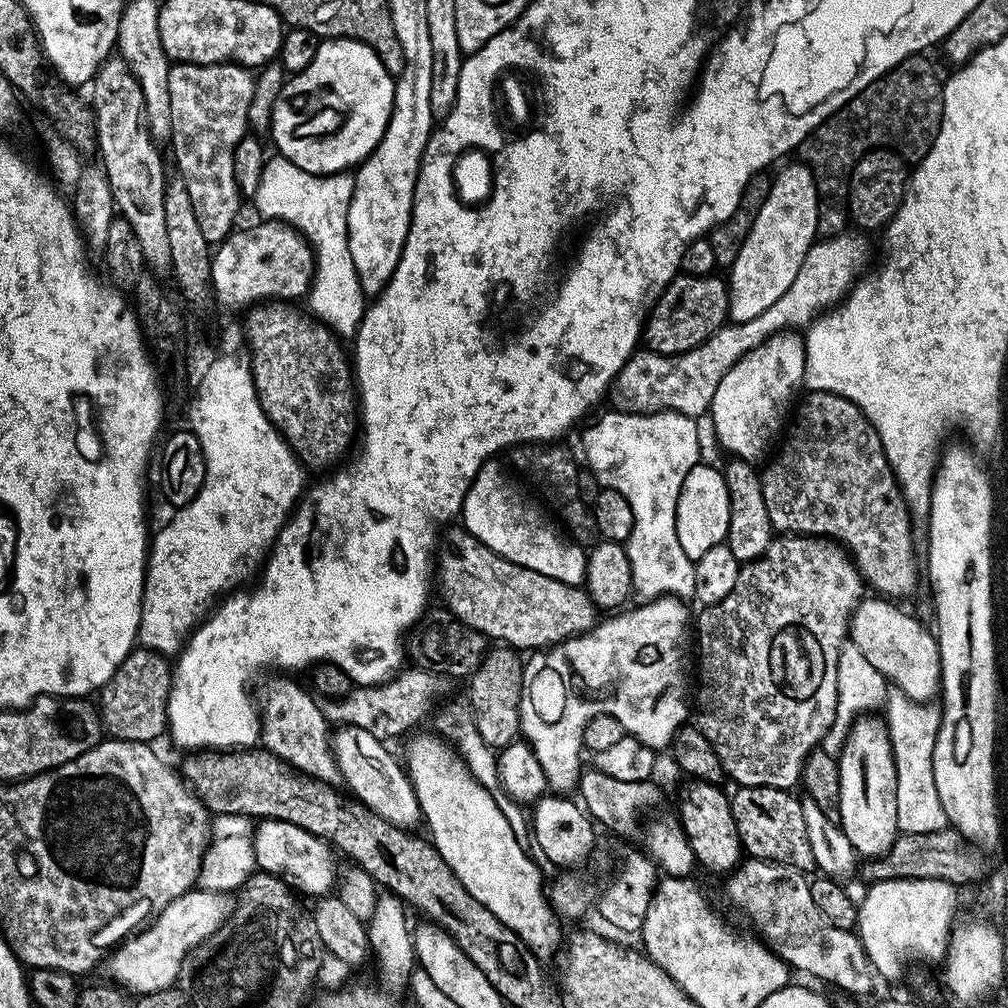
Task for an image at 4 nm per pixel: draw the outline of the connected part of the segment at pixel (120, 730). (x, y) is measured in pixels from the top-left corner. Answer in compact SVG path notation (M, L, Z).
M133 647L132 653L116 668L111 681L98 692L98 711L109 737L147 744L156 742L160 735L165 735L172 670L169 657L160 656L149 648Z

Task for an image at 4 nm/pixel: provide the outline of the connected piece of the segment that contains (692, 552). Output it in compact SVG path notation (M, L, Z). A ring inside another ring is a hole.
M707 462L695 464L682 481L676 503L676 533L682 550L686 550L686 554L695 562L706 554L706 550L727 541L729 526L730 498L723 471L719 467L711 468Z

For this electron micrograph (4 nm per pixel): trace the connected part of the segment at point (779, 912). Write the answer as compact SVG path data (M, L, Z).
M745 859L732 869L728 880L728 896L764 931L763 939L767 941L772 952L785 964L800 972L809 972L820 980L833 980L844 992L853 992L856 996L864 996L872 988L874 969L868 960L867 950L855 931L838 930L818 910L814 898L810 894L810 880L801 869L790 868L787 864L769 864L766 860Z

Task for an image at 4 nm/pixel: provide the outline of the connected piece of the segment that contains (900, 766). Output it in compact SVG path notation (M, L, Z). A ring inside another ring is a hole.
M903 694L889 695L886 701L886 723L892 753L896 763L896 781L898 782L898 829L901 833L930 834L949 827L946 810L942 810L942 802L938 798L938 786L934 786L934 742L940 729L941 709L935 703L914 701Z

